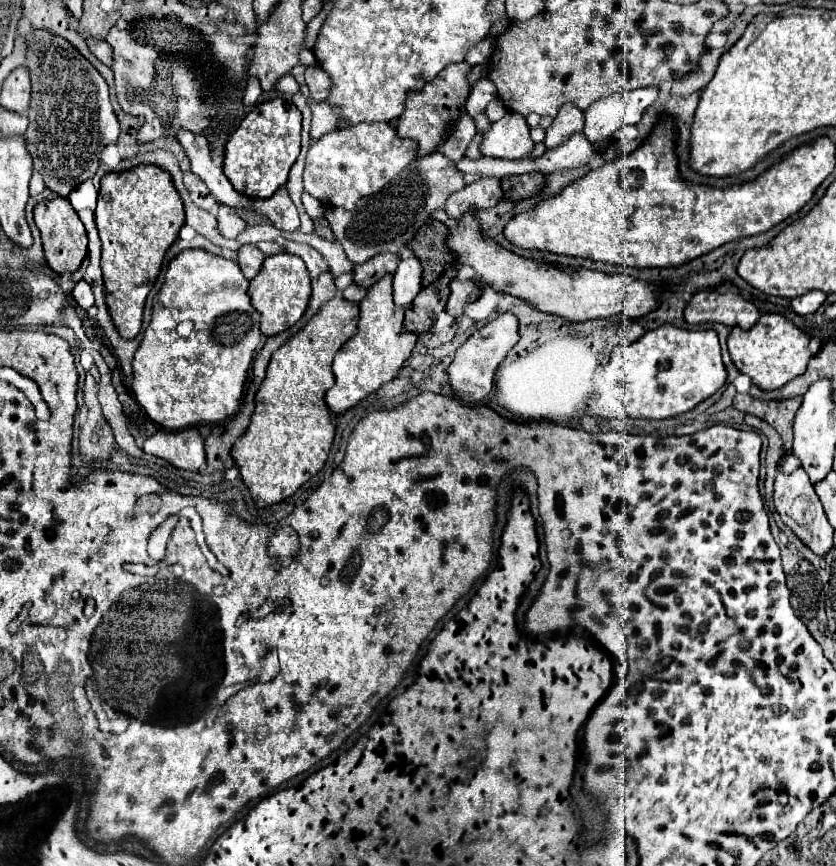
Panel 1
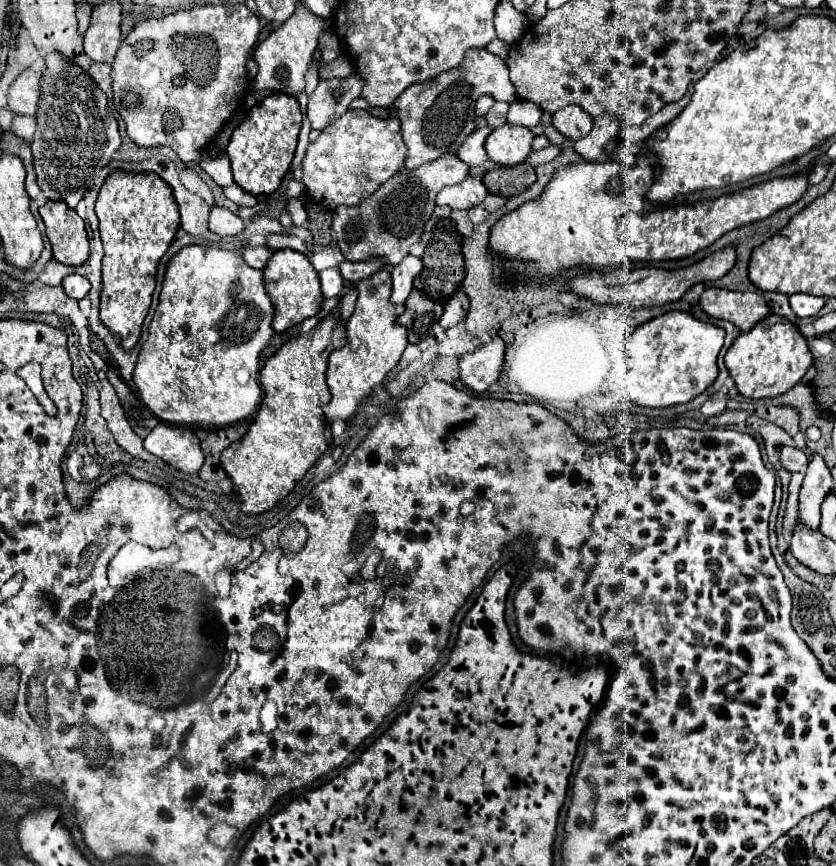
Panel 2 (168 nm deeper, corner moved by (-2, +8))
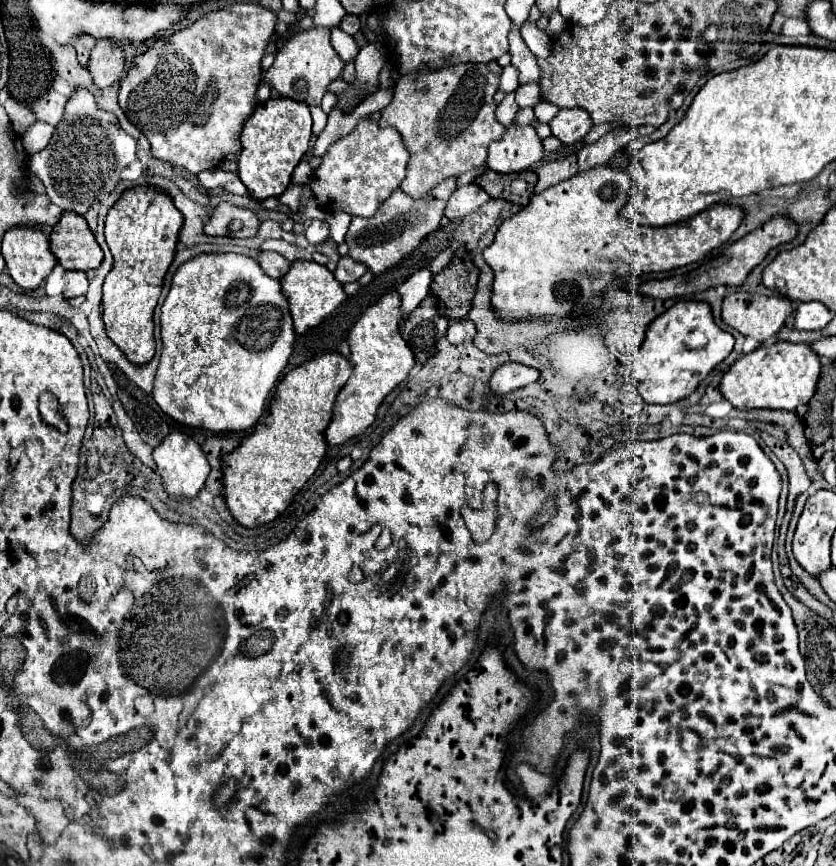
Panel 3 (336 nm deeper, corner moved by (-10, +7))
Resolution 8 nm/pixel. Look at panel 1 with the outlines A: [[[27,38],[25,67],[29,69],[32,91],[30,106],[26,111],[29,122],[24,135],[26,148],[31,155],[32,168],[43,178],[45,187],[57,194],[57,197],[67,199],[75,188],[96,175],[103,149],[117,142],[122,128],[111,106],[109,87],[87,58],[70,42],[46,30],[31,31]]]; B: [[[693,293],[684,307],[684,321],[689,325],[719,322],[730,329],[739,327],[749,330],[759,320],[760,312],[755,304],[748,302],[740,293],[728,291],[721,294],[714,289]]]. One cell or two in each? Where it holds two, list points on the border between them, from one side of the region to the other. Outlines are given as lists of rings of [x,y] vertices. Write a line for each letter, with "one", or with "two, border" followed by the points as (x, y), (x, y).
A: one
B: one

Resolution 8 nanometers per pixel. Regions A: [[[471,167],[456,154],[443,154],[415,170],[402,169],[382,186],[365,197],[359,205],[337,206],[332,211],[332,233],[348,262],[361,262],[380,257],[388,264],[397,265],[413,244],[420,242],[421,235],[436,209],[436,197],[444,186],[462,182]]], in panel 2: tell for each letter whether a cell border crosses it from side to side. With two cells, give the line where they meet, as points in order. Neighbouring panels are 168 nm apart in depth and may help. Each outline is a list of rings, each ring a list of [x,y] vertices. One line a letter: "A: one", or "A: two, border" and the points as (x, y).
A: one

